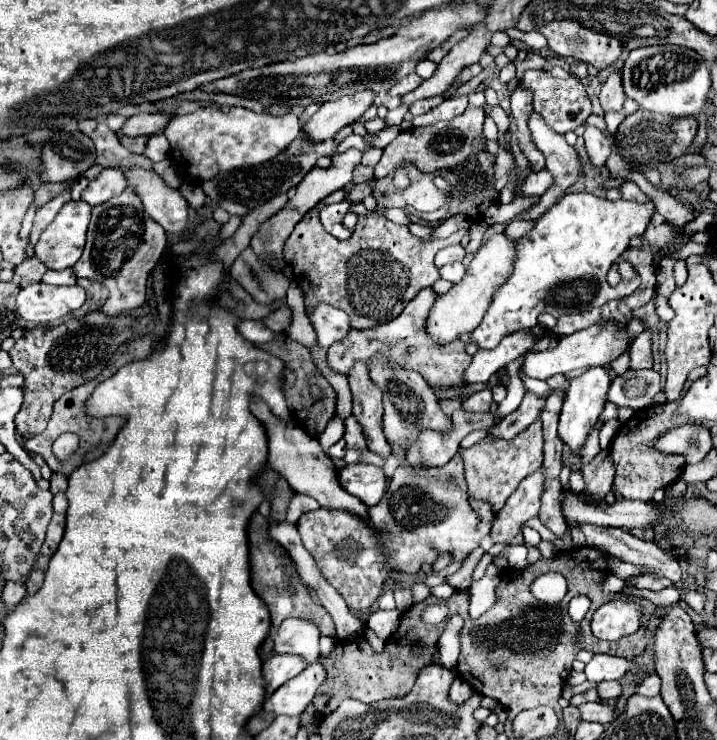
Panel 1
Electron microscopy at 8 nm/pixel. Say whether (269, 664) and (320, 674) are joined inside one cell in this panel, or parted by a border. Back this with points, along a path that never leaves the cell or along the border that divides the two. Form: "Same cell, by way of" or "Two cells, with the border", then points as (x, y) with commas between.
Two cells, with the border (265, 698), (271, 697), (276, 689), (279, 689), (292, 677), (300, 674), (306, 665)

